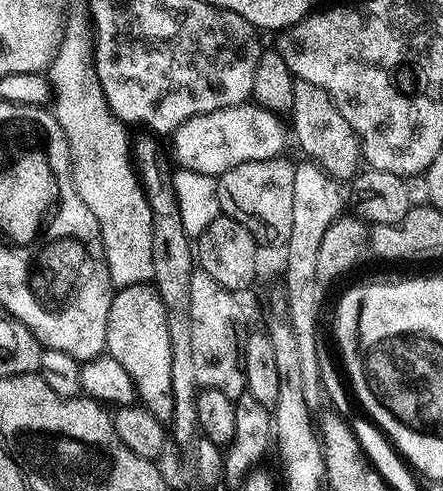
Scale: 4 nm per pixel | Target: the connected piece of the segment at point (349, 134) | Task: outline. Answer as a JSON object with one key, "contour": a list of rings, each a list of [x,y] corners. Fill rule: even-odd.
{"contour":[[[296,79],[293,85],[293,109],[289,113],[289,127],[293,132],[294,142],[296,139],[300,149],[307,154],[304,156],[331,179],[351,181],[359,174],[361,170],[359,137],[349,125],[349,121],[341,117],[337,105],[329,97],[329,93],[325,93],[325,89],[318,88],[309,81]]]}

